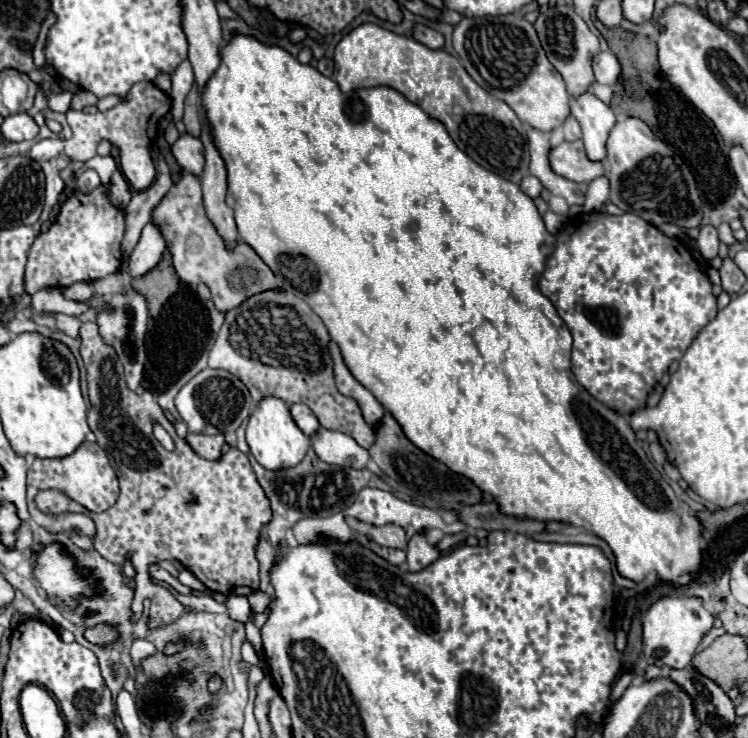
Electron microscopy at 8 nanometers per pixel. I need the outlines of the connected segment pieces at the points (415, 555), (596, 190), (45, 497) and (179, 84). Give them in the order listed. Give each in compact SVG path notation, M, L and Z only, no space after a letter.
M416 532L408 540L408 570L420 572L428 564L432 564L440 556L440 550L436 544L430 544L426 538L426 532Z
M600 176L600 178L594 178L590 184L588 184L588 190L586 190L586 196L584 196L584 210L586 212L600 212L602 204L608 202L610 198L610 180L608 176Z
M42 490L36 496L36 504L40 510L48 510L48 512L86 512L86 508L82 508L80 504L74 504L74 500L70 500L70 496L62 496L62 492L58 490Z
M184 60L184 62L176 68L176 72L174 72L174 76L172 76L172 92L170 92L172 110L170 110L170 114L172 114L172 120L174 120L174 122L182 120L182 114L184 114L184 98L186 98L186 94L190 92L192 84L194 84L192 64L190 64L188 60Z

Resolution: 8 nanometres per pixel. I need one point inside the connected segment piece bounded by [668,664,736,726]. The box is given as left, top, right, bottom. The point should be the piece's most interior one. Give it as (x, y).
(709, 698)

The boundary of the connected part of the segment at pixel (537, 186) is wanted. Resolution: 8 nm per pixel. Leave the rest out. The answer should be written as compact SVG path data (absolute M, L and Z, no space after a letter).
M526 176L526 178L522 180L522 184L520 184L520 190L522 190L526 196L530 196L530 198L538 198L540 192L542 192L542 184L540 184L540 180L534 178L534 176Z

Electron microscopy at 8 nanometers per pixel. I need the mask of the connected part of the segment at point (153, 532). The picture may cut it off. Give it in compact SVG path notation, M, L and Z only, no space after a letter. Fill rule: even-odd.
M86 322L80 328L82 336L82 358L88 368L88 396L92 408L88 410L88 426L96 436L100 448L108 454L110 464L114 464L116 476L120 480L120 496L112 508L100 514L86 512L96 526L94 548L110 562L122 562L126 552L134 556L136 570L136 594L146 594L152 602L152 616L159 627L172 623L184 611L184 606L165 588L150 578L148 568L162 560L178 560L182 562L200 582L220 594L242 594L248 596L258 590L258 560L256 560L256 542L260 528L270 520L270 504L260 488L248 456L236 448L230 448L220 460L204 460L200 458L186 440L178 438L174 424L164 416L164 410L156 404L152 394L138 396L124 382L122 362L118 360L114 348L102 342L98 334L98 326L94 322ZM152 422L160 422L168 434L174 438L176 448L166 452L164 446L152 434Z

